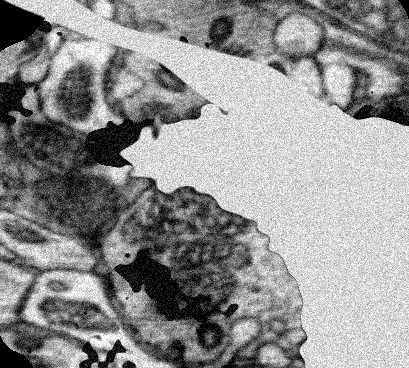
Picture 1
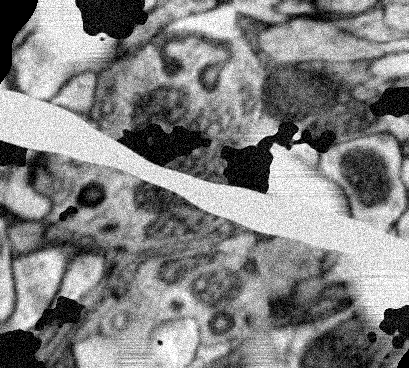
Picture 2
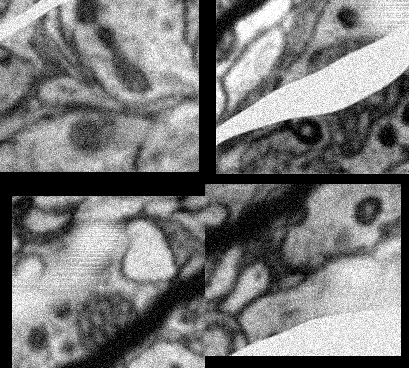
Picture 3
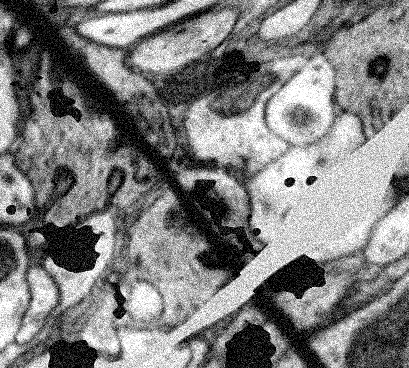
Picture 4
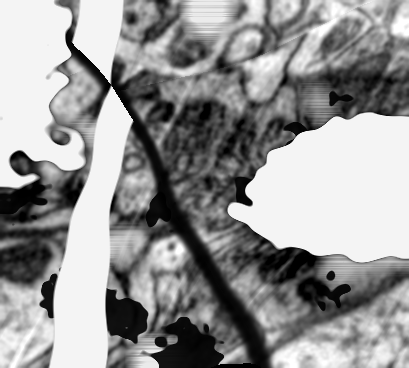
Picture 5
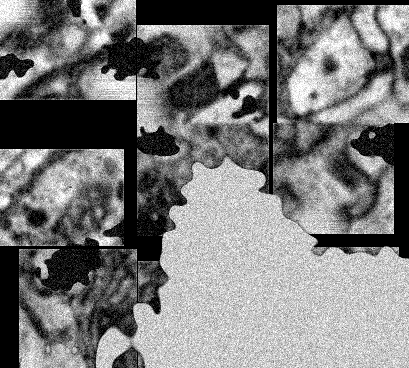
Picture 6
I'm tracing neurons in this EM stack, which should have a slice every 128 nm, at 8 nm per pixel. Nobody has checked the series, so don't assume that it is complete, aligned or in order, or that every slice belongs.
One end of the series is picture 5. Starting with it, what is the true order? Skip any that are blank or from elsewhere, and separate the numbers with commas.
5, 1, 2, 4, 6, 3

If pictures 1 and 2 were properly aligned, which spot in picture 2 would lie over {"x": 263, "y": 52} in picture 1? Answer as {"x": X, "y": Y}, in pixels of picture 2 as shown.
{"x": 203, "y": 322}

